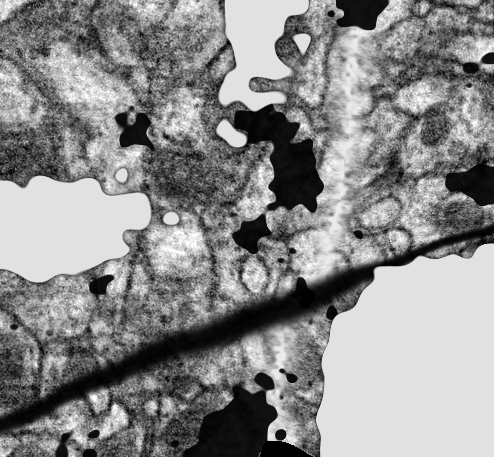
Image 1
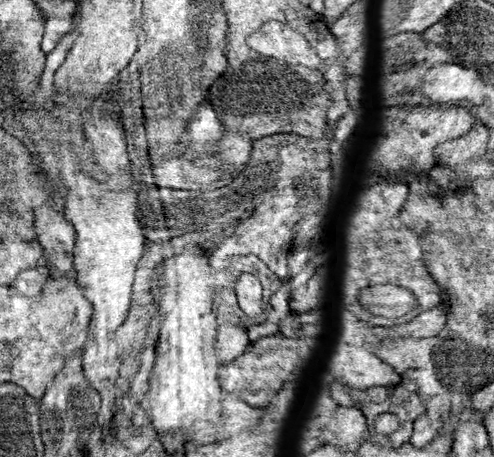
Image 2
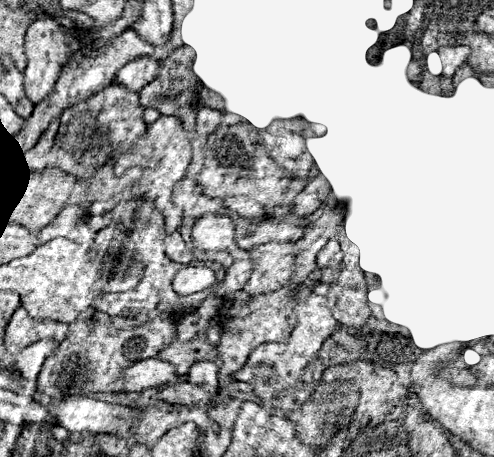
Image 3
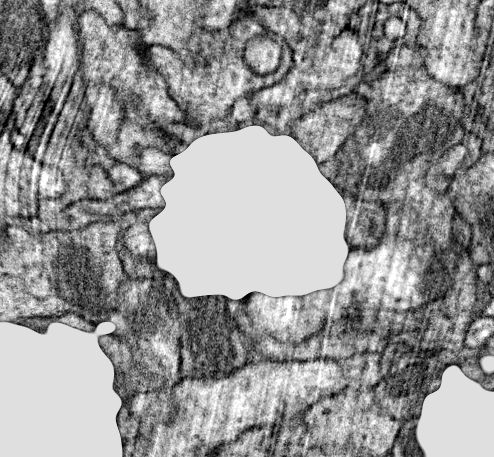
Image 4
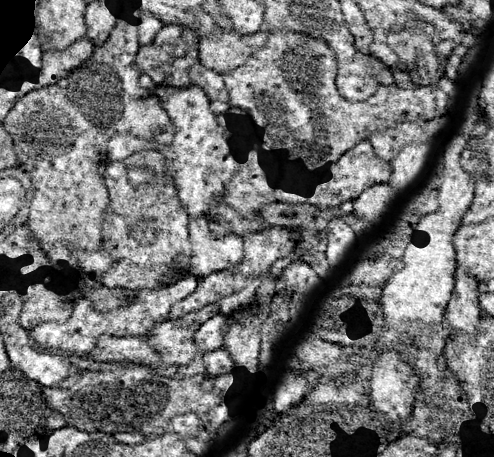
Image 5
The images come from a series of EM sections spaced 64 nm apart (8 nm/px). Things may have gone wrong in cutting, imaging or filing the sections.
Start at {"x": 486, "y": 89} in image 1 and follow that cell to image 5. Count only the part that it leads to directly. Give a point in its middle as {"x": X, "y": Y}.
{"x": 136, "y": 317}

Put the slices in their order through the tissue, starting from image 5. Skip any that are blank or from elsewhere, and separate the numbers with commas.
5, 2, 4, 1, 3

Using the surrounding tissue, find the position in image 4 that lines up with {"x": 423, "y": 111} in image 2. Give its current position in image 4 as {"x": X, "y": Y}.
{"x": 87, "y": 56}

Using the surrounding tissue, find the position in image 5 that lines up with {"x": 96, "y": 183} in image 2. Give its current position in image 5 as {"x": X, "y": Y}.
{"x": 409, "y": 362}

